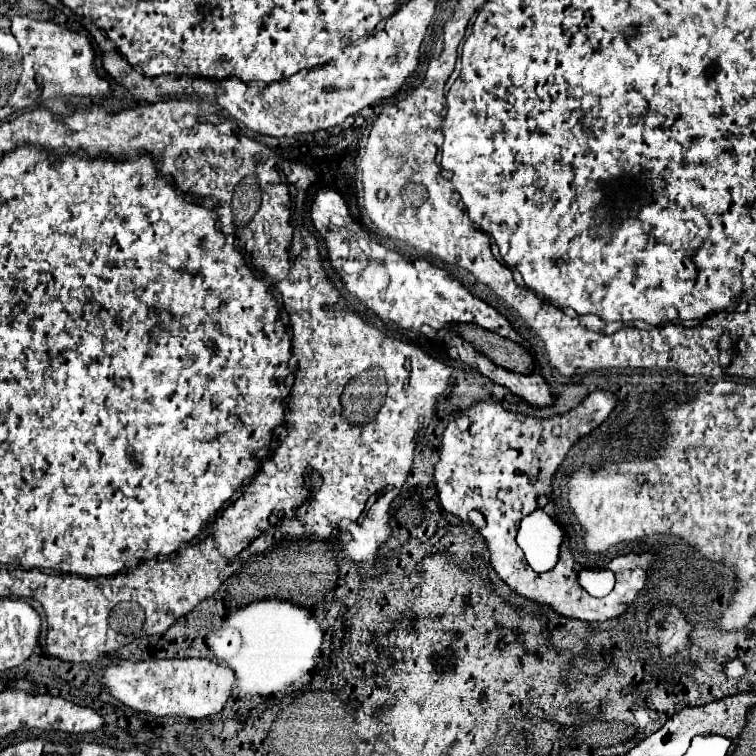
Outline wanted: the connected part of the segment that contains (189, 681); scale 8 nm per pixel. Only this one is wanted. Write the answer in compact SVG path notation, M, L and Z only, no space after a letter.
M206 658L150 659L138 663L123 660L116 666L104 666L104 676L100 682L114 698L134 710L150 712L154 716L172 714L206 718L224 708L234 682L234 672Z

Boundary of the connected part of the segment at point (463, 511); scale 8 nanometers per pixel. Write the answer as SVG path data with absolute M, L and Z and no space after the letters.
M598 390L598 392L588 394L576 408L572 408L566 414L554 414L552 418L536 418L536 416L510 412L500 402L496 402L494 398L484 398L484 400L478 400L476 404L472 404L466 410L468 416L470 416L470 426L466 430L460 430L454 424L454 420L450 418L450 422L448 422L444 434L442 434L440 460L434 466L436 490L438 490L438 496L440 496L440 504L442 504L442 508L446 512L458 516L462 522L468 522L468 512L470 510L482 512L482 516L486 520L486 528L478 530L478 532L486 542L486 548L490 552L490 564L496 570L496 574L516 594L520 594L520 596L524 596L528 600L540 602L540 604L548 604L558 614L570 616L570 618L578 618L578 620L608 620L608 618L616 618L616 616L624 614L626 608L632 604L634 596L644 588L644 580L648 578L648 570L654 561L654 556L652 554L626 554L626 556L618 556L612 562L608 562L608 568L616 576L616 586L608 596L594 598L580 586L580 582L578 582L580 566L574 562L572 554L560 554L560 560L558 560L556 568L548 570L548 574L536 574L528 566L524 554L520 552L520 546L516 544L516 532L518 532L520 520L538 508L536 498L542 496L542 494L550 496L550 492L552 492L552 486L550 486L552 484L552 476L558 470L558 466L564 460L564 456L570 450L570 446L580 436L586 436L596 426L600 426L610 416L614 406L616 406L614 394Z

